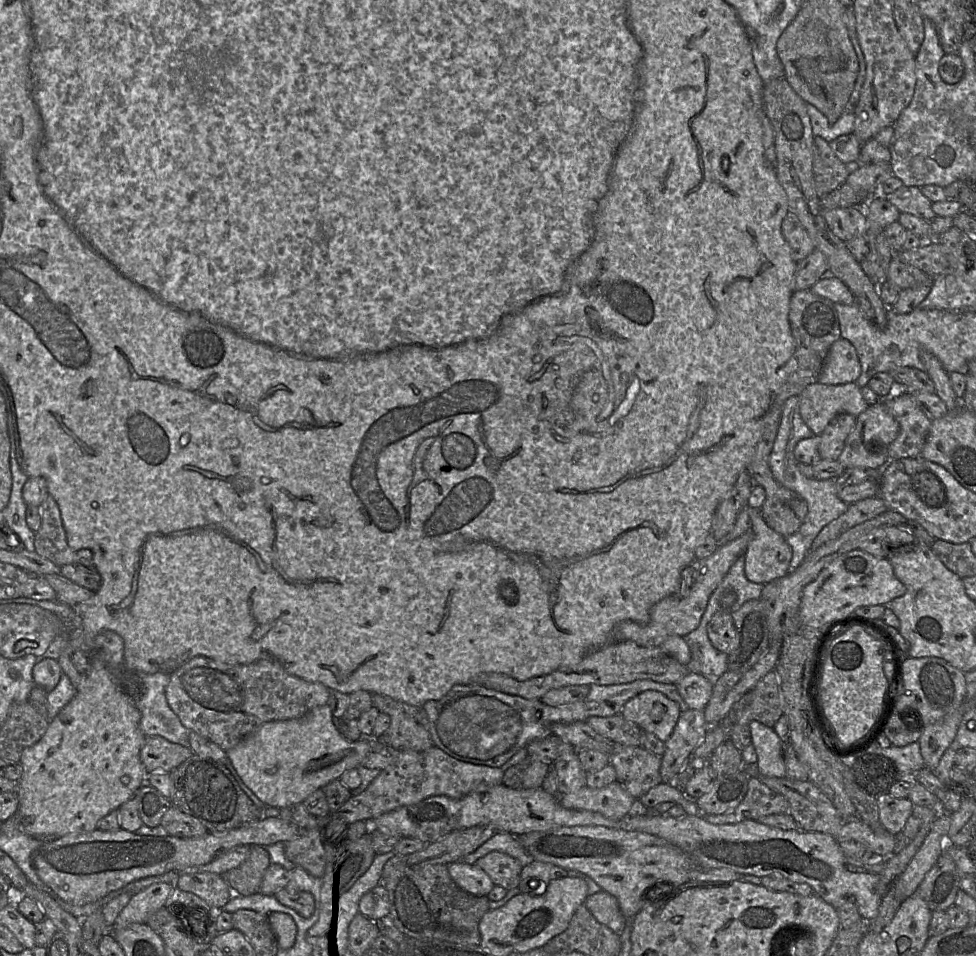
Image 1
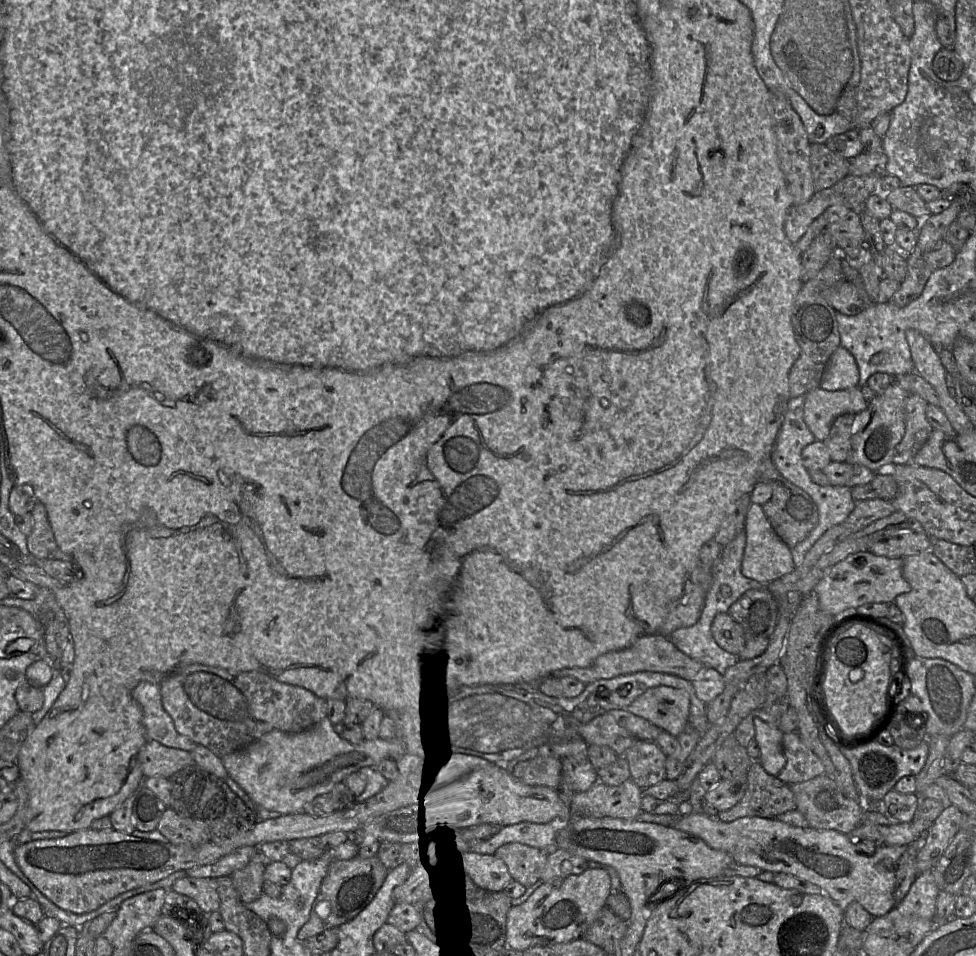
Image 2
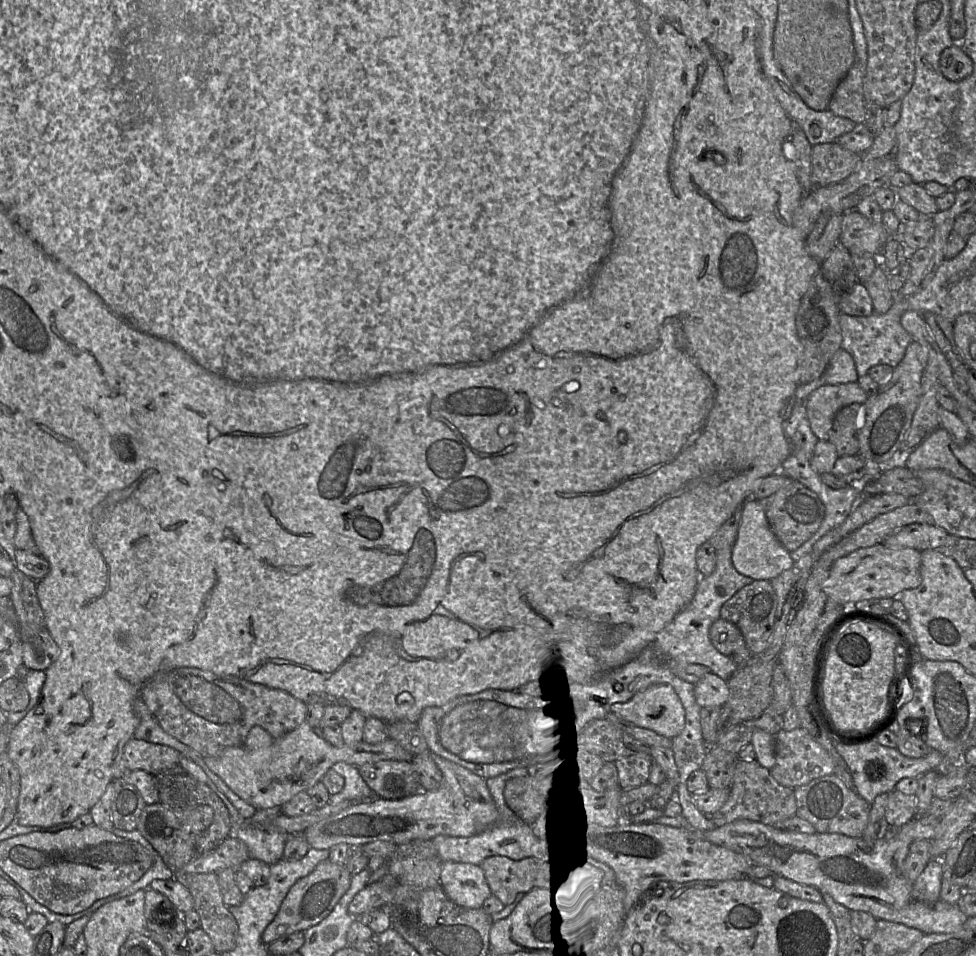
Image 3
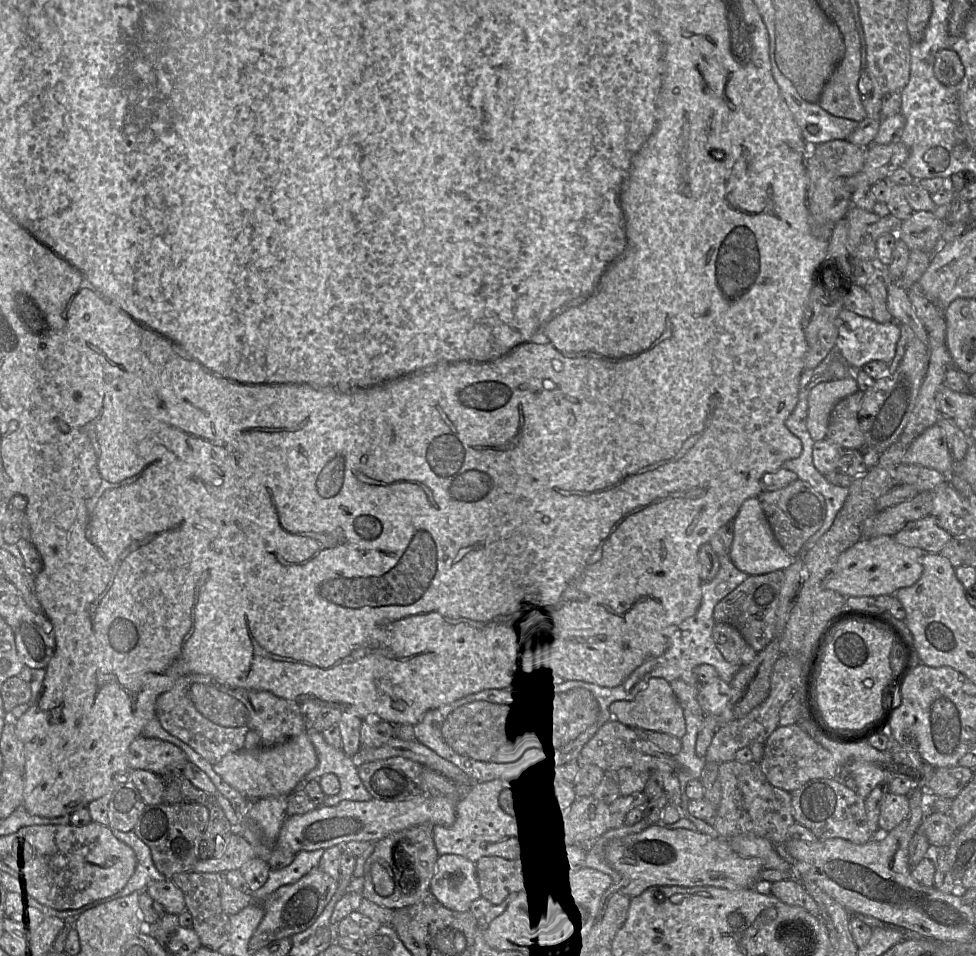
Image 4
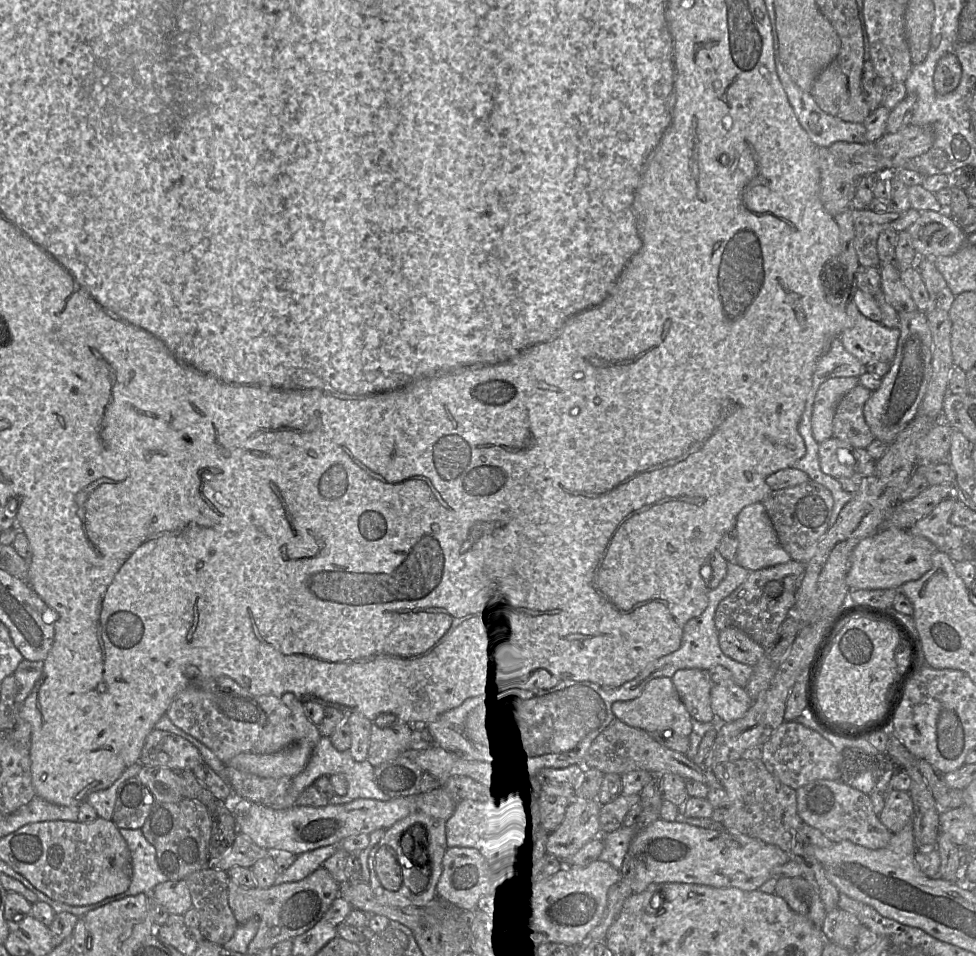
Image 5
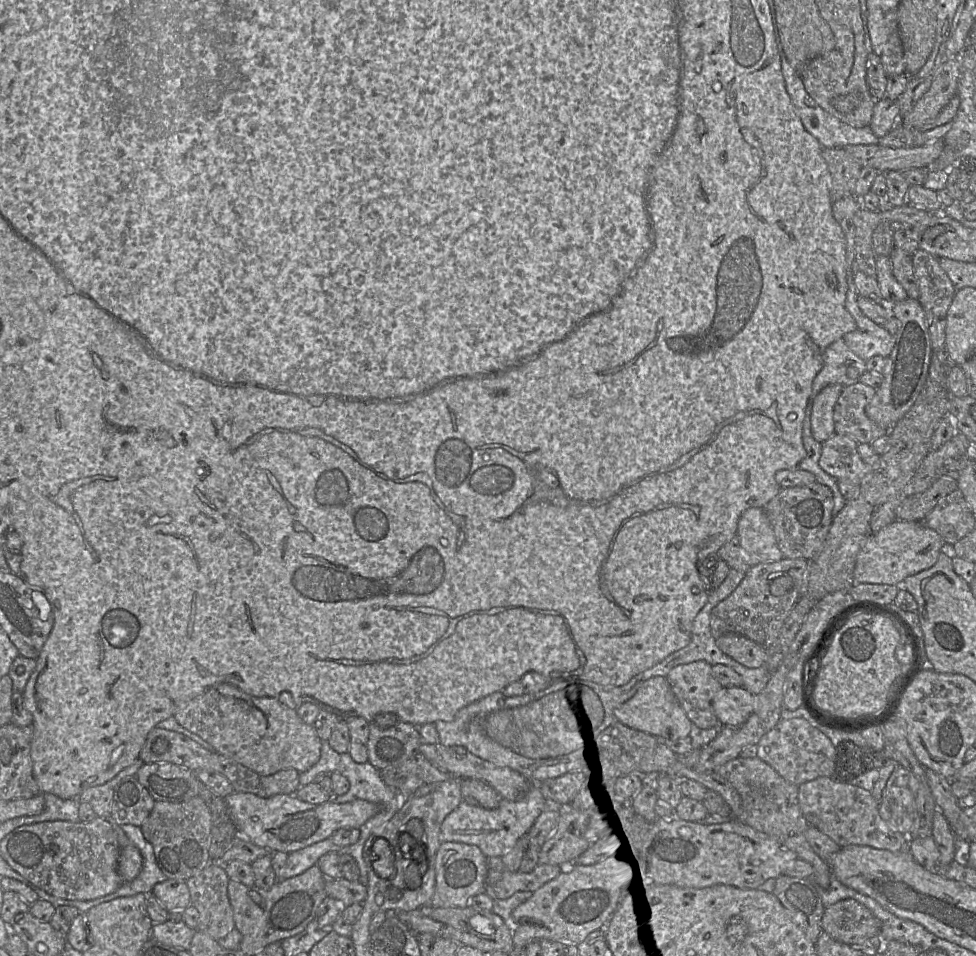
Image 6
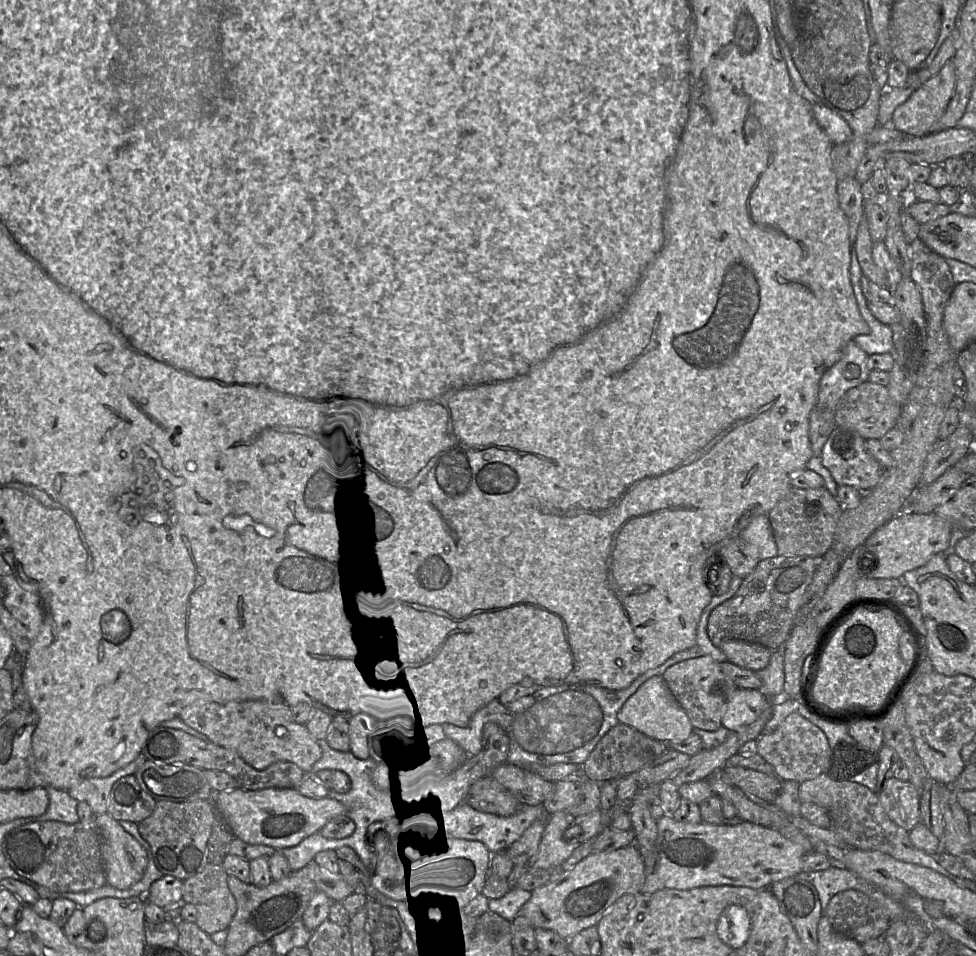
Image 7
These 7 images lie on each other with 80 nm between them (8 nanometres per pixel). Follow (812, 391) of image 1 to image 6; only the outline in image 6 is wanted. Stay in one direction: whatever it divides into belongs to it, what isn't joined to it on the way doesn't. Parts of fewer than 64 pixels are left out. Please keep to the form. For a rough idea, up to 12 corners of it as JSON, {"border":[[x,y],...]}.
{"border":[[830,384],[814,399],[811,430],[821,444],[835,433],[843,388]]}

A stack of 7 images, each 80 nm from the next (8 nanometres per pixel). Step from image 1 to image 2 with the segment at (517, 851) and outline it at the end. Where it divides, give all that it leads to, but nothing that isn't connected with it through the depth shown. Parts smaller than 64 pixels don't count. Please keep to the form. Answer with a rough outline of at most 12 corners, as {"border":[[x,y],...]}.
{"border":[[557,823],[501,828],[471,855],[493,855],[508,843],[554,851]]}

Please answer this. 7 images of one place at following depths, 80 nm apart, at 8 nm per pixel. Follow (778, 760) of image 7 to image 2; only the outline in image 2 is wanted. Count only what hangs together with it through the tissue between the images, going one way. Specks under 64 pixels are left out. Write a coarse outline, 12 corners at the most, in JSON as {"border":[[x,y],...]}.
{"border":[[798,732],[782,738],[785,766],[792,785],[825,774],[821,759]]}

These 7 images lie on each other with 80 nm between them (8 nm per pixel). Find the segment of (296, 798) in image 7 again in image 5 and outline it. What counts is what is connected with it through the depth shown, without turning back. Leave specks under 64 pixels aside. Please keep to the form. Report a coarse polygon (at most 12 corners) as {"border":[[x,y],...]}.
{"border":[[415,797],[274,809],[237,798],[238,831],[299,854],[386,830]]}

